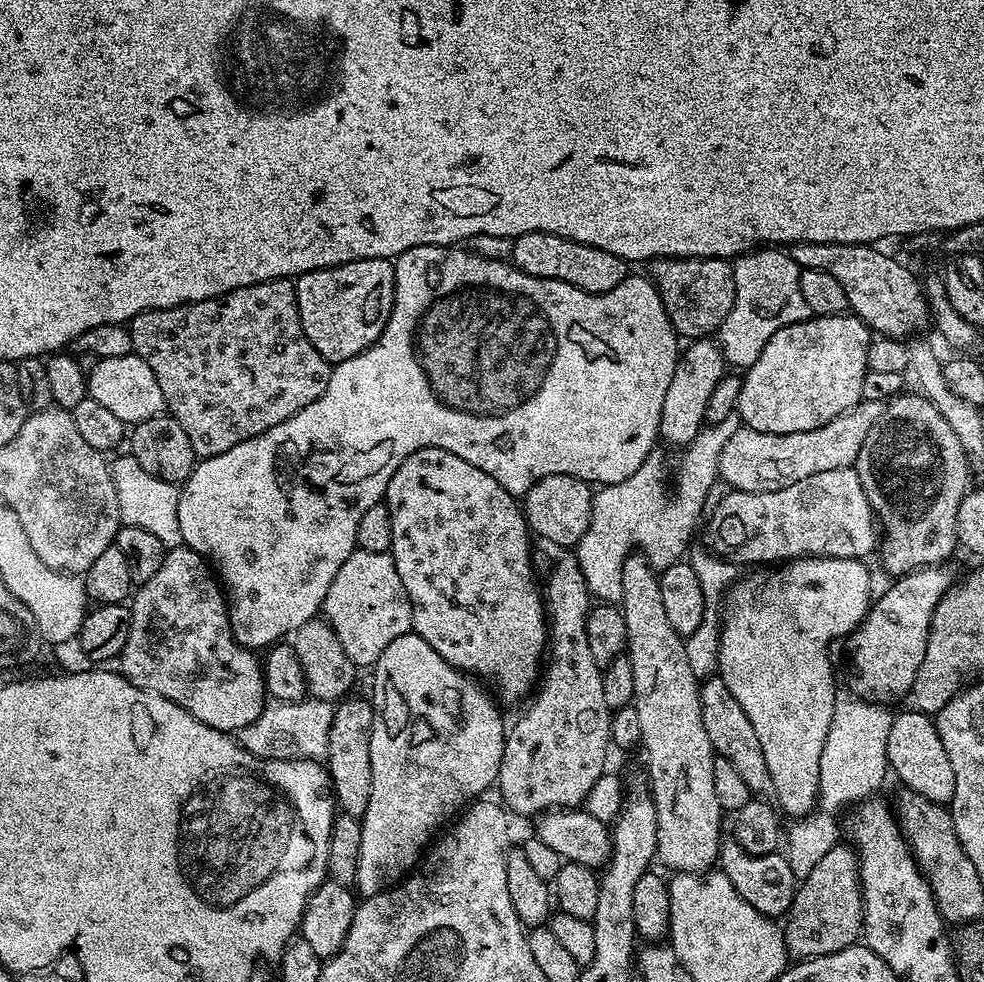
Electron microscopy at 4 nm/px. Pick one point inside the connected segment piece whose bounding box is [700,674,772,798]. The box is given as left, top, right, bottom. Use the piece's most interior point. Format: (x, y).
(733, 737)

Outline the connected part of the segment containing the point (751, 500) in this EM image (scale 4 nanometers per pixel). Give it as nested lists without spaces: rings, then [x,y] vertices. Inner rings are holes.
[[[855,467],[843,468],[842,470],[826,470],[822,474],[814,474],[814,478],[802,478],[802,482],[794,482],[794,486],[785,486],[782,490],[766,490],[765,492],[737,492],[735,490],[725,491],[725,496],[711,509],[708,520],[708,544],[715,555],[737,565],[756,564],[752,566],[772,566],[777,562],[798,560],[802,556],[837,556],[838,558],[850,558],[858,560],[868,558],[868,555],[875,553],[878,548],[878,524],[872,515],[872,507],[862,490],[862,482],[858,482],[858,474]]]

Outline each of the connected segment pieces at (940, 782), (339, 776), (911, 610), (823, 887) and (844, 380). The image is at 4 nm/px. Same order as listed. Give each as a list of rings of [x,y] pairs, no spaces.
[[[896,712],[890,726],[890,738],[886,738],[886,754],[888,767],[898,779],[904,783],[903,787],[914,794],[922,794],[922,798],[930,798],[930,802],[938,802],[945,806],[951,805],[954,798],[954,766],[950,766],[950,757],[942,747],[942,738],[938,738],[935,719],[927,712]]]
[[[344,698],[335,705],[333,722],[330,723],[329,746],[326,757],[328,779],[332,781],[332,790],[336,798],[337,809],[345,816],[361,817],[366,814],[366,806],[370,806],[370,734],[374,722],[374,710],[371,699],[352,700]]]
[[[948,566],[934,568],[919,568],[904,576],[897,576],[892,585],[884,593],[875,597],[864,618],[862,627],[851,637],[852,640],[852,688],[857,697],[869,702],[885,706],[891,705],[891,700],[900,700],[909,695],[914,682],[914,674],[918,674],[918,666],[922,666],[922,657],[926,654],[926,642],[930,638],[930,626],[934,618],[934,610],[938,602],[953,587],[952,572]]]
[[[837,842],[804,880],[799,881],[782,924],[788,955],[800,960],[838,954],[861,939],[864,931],[864,895],[860,889],[860,859],[847,843]]]
[[[851,314],[812,316],[778,330],[778,334],[766,342],[766,350],[758,354],[758,362],[743,373],[742,394],[738,394],[736,403],[741,425],[770,434],[798,434],[826,426],[826,422],[860,403],[862,382],[868,373],[868,351],[873,339],[872,329]]]

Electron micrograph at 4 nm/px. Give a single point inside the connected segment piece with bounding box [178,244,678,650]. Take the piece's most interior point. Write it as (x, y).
(524, 377)

